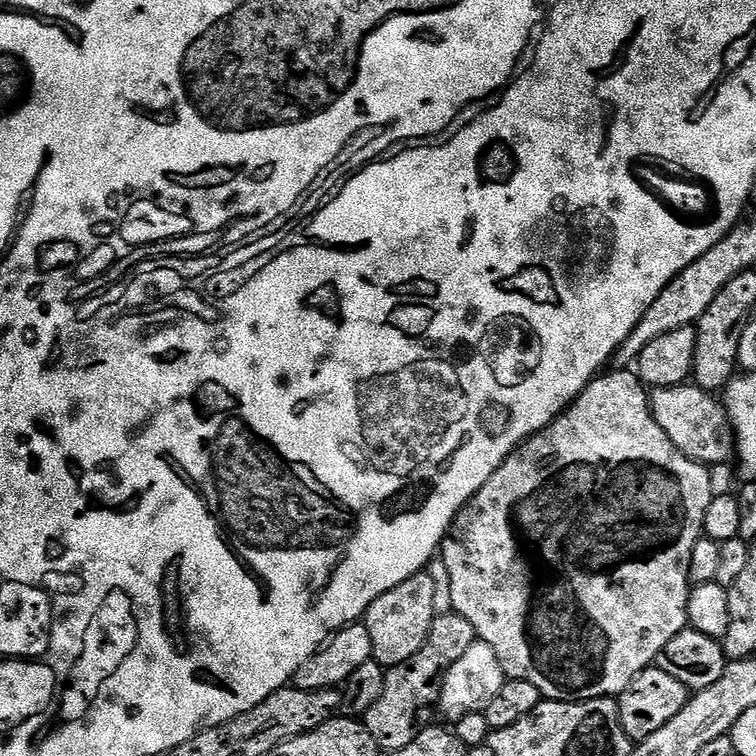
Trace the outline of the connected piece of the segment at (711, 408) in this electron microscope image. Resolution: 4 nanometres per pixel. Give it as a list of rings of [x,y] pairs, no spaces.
[[[693,382],[653,387],[648,397],[648,405],[654,414],[654,422],[662,426],[662,434],[666,434],[666,438],[674,442],[676,449],[695,464],[727,465],[728,459],[736,456],[736,434],[732,430],[728,410],[713,393]]]

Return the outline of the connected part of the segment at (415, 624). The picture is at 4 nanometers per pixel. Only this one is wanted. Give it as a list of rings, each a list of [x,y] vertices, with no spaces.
[[[422,571],[406,578],[406,582],[394,586],[394,590],[386,590],[386,594],[374,598],[364,612],[362,623],[370,634],[372,659],[385,670],[406,662],[424,645],[438,615],[436,586],[428,575],[427,571]]]

